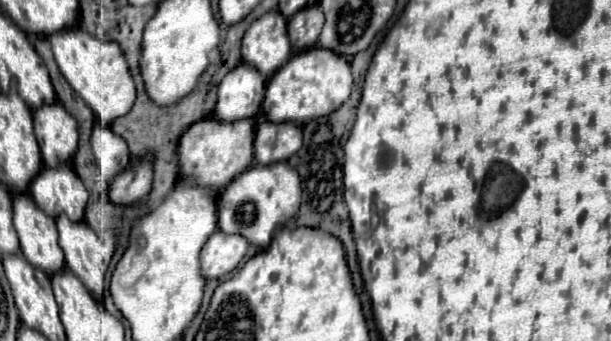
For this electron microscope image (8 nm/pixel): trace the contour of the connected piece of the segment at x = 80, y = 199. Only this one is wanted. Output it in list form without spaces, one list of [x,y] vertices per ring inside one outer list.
[[[66,164],[54,166],[54,170],[44,166],[30,184],[30,196],[46,214],[58,216],[66,212],[70,220],[78,222],[84,218],[90,194],[72,166]]]

